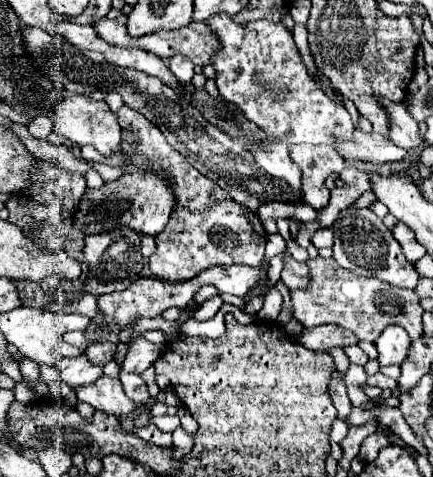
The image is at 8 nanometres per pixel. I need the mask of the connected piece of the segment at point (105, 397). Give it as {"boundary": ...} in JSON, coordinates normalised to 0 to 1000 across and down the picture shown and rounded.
{"boundary":[[[249,788],[226,792],[208,813],[180,813],[176,822],[185,843],[203,843],[231,864],[259,868],[259,872],[305,872],[314,864],[314,847],[282,822],[277,797],[259,797]]]}

